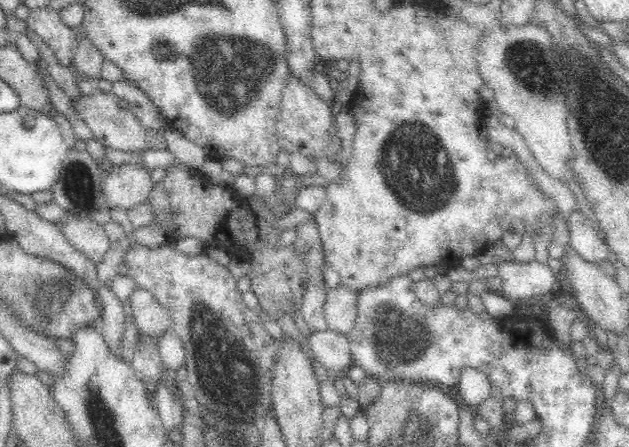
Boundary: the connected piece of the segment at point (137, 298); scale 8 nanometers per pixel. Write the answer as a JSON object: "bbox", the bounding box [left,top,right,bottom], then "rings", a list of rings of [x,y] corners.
{"bbox":[129,288,172,334],"rings":[[[133,288],[129,293],[131,314],[138,329],[145,334],[158,334],[172,327],[171,316],[161,308],[152,293],[143,288]]]}

